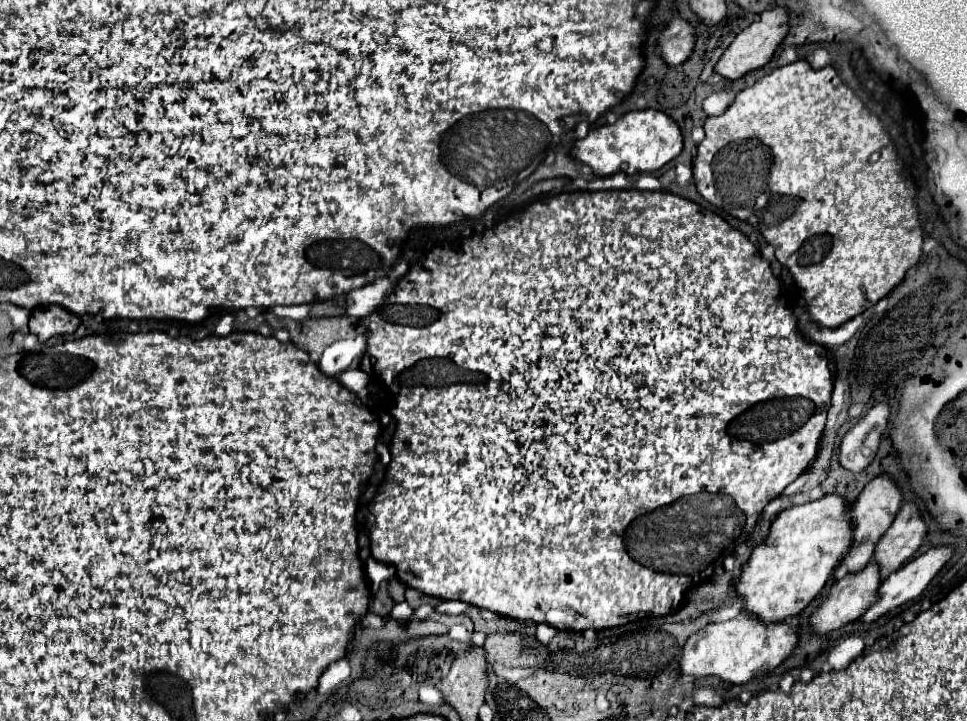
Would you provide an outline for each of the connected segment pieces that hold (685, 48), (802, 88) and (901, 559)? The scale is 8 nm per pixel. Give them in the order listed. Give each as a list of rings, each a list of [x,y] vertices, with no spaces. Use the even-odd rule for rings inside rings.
[[[673,19],[657,37],[661,57],[667,65],[679,65],[693,49],[693,27],[687,21]]]
[[[795,61],[791,65],[779,67],[771,71],[769,75],[761,77],[755,85],[743,89],[723,115],[707,117],[703,129],[705,129],[705,139],[697,145],[697,155],[693,161],[693,181],[695,181],[699,195],[707,199],[711,205],[717,205],[719,209],[727,211],[729,215],[741,221],[747,221],[753,229],[763,233],[767,243],[775,247],[777,261],[789,269],[795,285],[801,289],[809,319],[815,325],[835,329],[843,325],[845,321],[853,319],[855,315],[863,313],[865,309],[873,307],[881,297],[885,297],[905,277],[907,269],[919,261],[921,245],[923,245],[923,229],[921,229],[921,221],[919,221],[917,207],[913,201],[915,199],[913,183],[903,179],[903,165],[897,159],[895,147],[887,131],[883,129],[881,121],[863,107],[861,99],[839,79],[833,67],[815,71],[809,67],[807,61]],[[875,151],[879,151],[881,157],[875,163],[867,163],[869,155]]]
[[[905,503],[893,525],[885,531],[885,535],[879,539],[873,555],[873,563],[879,565],[881,581],[889,577],[893,571],[903,567],[911,555],[917,551],[917,547],[925,539],[925,523],[913,503]]]

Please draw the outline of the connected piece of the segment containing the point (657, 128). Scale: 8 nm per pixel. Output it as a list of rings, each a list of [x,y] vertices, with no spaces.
[[[641,109],[641,111],[629,111],[629,113],[621,115],[613,125],[605,123],[601,127],[589,129],[587,137],[577,139],[573,143],[571,157],[589,165],[597,177],[607,177],[607,175],[617,173],[623,163],[627,165],[627,175],[635,175],[635,173],[651,173],[651,171],[661,169],[665,163],[675,159],[681,153],[681,149],[683,149],[683,137],[681,137],[679,125],[669,115],[665,115],[657,109]]]

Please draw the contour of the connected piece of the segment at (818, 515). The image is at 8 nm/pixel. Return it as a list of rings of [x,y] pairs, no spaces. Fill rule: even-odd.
[[[825,495],[805,505],[781,511],[771,523],[765,543],[757,543],[741,573],[733,579],[737,595],[743,597],[743,609],[763,623],[777,623],[797,615],[825,587],[829,575],[837,569],[841,553],[851,545],[853,523],[843,497]]]

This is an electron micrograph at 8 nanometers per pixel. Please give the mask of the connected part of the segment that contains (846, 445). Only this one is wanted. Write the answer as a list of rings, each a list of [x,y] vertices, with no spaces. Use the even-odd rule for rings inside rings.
[[[875,405],[869,409],[869,413],[859,419],[841,439],[839,445],[839,465],[847,471],[863,471],[875,457],[881,433],[887,425],[889,407],[887,405]]]

